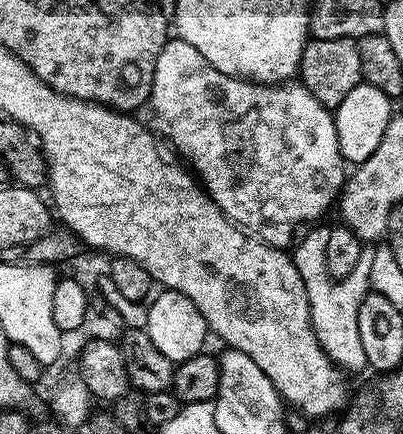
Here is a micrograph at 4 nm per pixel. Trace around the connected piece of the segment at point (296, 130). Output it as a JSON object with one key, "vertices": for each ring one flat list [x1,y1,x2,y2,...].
{"vertices":[[178,37,168,38,167,44,161,49,161,53,157,57,157,65,153,69,153,85,151,86,151,98,149,100,149,107,152,107,155,110,155,115,159,118,159,123,161,126,162,134,167,135,169,140,172,141,172,145,176,152,184,155,188,159,186,162,189,164,190,170,194,172,197,176,198,182,201,184,204,191,211,196,211,200,218,207,223,210,223,214,239,228,240,231,247,232,252,239,258,239,261,243,267,243,271,247,278,247,280,249,287,249,292,246,293,238,291,239,291,234,294,233,295,227,299,227,302,223,304,225,314,224,316,221,322,220,319,219,327,211,327,206,334,204,336,202,337,196,340,194,341,188,345,182,345,171,343,175,343,167,345,168,345,160,341,149,337,145,337,129,335,128,335,117,334,114,329,110,325,105,321,105,321,101,317,101,317,97,313,97,313,93,309,93,309,89,304,87,302,82,299,81,288,81,286,83,252,83,249,79,240,79,237,75,226,75,221,73,221,69,213,69,213,65,209,65,209,61,205,61,205,57,201,57,201,53,197,53,197,49,193,49,193,45,189,45,184,41,184,39]]}

